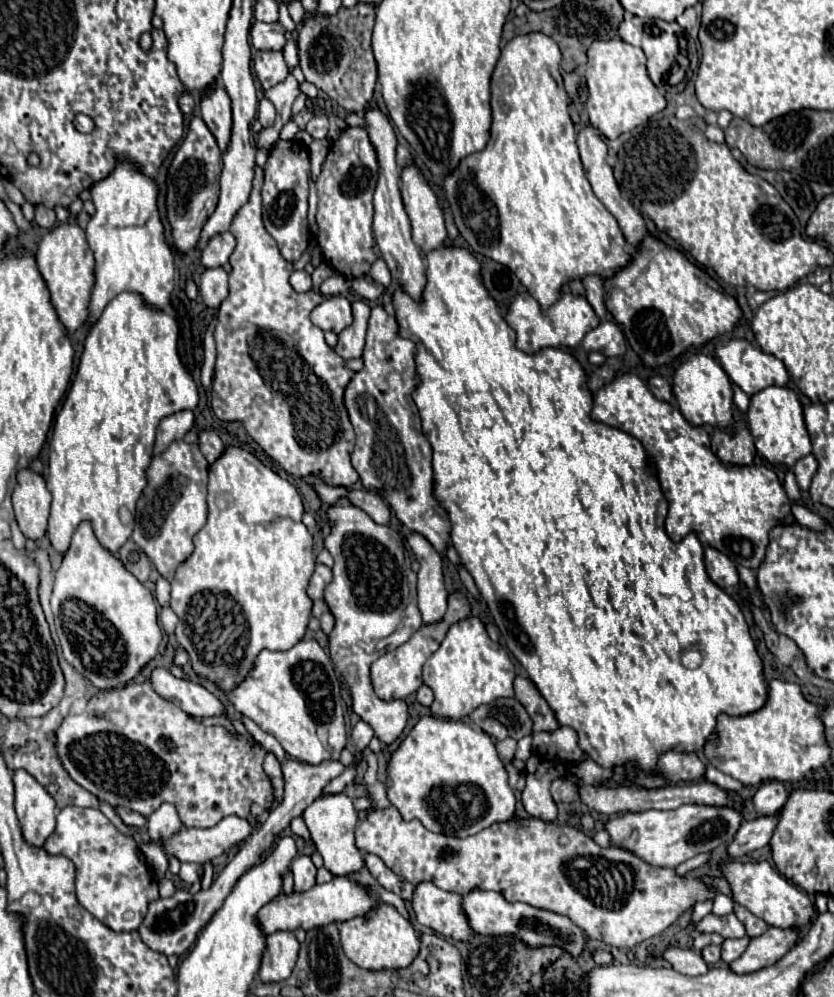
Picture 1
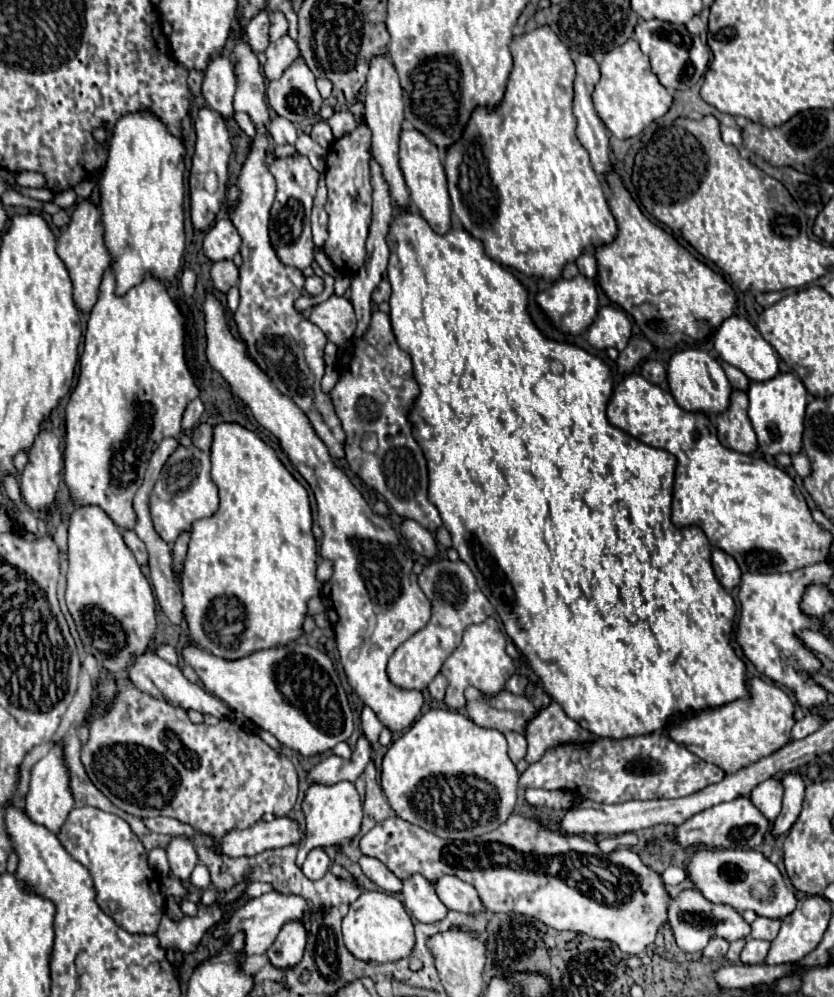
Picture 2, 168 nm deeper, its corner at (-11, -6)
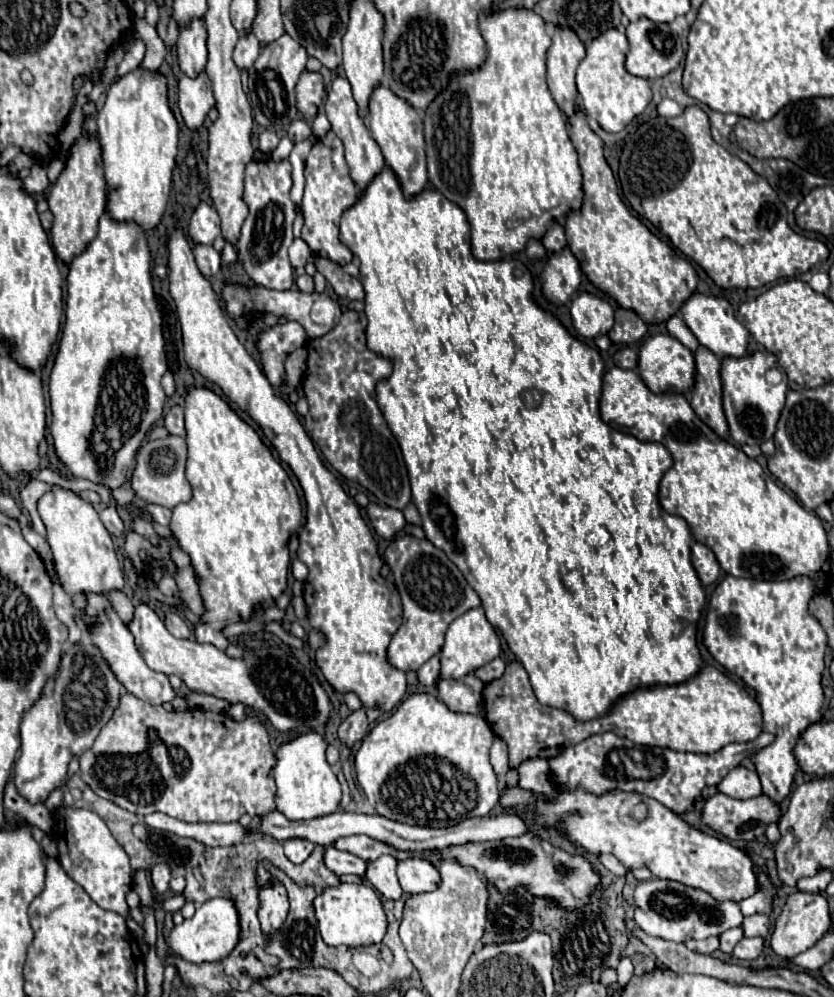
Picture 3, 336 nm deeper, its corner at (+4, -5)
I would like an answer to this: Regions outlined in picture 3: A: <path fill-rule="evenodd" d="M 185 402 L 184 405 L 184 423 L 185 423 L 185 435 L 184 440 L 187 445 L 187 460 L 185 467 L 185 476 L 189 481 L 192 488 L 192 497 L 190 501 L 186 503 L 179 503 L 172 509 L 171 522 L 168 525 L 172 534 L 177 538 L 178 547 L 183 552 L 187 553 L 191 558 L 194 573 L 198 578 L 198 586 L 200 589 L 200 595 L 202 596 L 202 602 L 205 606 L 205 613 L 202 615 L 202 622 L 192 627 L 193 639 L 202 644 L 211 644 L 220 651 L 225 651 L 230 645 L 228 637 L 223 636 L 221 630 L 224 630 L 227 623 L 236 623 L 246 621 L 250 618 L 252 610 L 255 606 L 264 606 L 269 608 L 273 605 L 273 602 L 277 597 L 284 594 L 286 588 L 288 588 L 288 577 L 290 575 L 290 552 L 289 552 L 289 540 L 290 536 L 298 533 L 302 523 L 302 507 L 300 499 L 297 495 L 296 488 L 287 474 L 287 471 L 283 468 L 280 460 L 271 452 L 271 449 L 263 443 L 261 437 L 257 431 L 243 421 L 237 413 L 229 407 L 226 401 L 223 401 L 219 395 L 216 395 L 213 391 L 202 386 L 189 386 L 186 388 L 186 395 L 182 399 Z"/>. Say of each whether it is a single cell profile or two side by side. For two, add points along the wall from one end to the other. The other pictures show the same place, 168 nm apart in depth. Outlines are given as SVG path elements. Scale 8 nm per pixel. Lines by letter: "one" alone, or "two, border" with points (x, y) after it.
A: one

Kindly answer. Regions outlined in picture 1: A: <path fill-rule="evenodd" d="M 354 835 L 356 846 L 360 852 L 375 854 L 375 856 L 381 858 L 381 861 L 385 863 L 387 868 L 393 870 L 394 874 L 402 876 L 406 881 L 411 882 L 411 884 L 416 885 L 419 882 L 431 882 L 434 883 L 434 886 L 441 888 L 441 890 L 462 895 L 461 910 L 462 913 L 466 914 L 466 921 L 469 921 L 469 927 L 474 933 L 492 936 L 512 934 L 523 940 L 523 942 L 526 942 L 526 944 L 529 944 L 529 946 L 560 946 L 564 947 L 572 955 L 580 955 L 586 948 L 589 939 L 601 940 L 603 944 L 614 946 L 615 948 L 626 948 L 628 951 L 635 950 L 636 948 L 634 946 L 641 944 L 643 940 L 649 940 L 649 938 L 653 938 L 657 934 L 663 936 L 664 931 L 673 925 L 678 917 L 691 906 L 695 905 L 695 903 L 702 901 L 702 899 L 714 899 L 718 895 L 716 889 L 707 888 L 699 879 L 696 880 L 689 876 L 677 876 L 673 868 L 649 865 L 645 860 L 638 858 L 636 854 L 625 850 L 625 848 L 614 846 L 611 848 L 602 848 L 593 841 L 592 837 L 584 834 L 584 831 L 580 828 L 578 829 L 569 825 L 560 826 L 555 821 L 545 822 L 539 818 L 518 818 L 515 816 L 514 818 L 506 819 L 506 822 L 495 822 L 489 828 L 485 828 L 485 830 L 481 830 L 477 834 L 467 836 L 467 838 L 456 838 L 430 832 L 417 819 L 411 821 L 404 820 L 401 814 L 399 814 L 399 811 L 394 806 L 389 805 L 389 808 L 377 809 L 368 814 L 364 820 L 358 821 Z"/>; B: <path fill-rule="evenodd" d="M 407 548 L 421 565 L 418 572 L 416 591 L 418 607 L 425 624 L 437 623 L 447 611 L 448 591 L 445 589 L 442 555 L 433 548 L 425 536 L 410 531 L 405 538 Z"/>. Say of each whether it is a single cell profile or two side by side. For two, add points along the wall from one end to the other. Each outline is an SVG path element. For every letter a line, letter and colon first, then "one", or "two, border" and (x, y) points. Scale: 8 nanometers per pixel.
A: two, border (461, 894), (472, 887), (494, 890), (506, 901), (528, 903), (565, 916), (588, 939)
B: one

